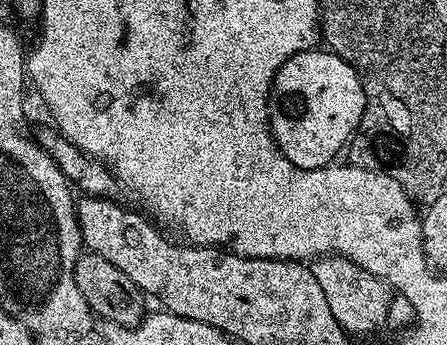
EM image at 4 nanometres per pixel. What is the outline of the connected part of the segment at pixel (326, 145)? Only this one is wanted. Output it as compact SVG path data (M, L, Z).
M330 50L299 52L291 61L280 66L271 83L271 99L267 105L267 117L271 119L271 132L277 146L293 166L301 170L317 170L328 167L335 155L342 153L351 143L352 136L360 131L369 109L365 90L359 76L336 52Z

